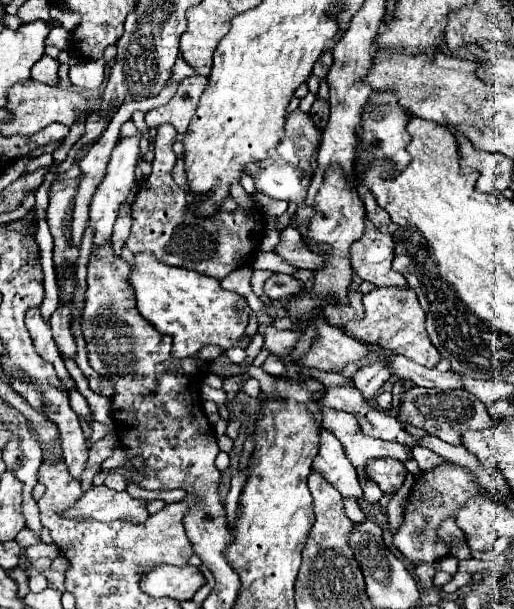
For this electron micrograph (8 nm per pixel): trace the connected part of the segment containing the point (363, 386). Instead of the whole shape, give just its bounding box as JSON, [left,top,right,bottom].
[354,364,392,400]

